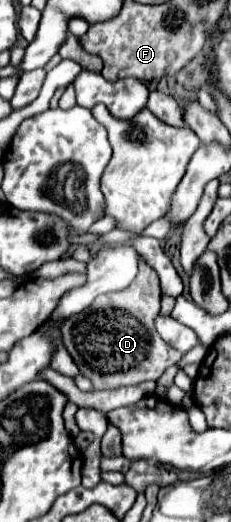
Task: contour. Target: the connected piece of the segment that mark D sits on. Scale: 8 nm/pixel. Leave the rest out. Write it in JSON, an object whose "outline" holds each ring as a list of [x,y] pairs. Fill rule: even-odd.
{"outline":[[[138,257],[138,275],[128,289],[96,297],[86,313],[72,317],[62,325],[62,343],[80,375],[88,377],[94,389],[118,389],[150,379],[156,381],[182,357],[176,349],[166,345],[154,329],[154,317],[160,313],[160,295],[156,271]]]}

